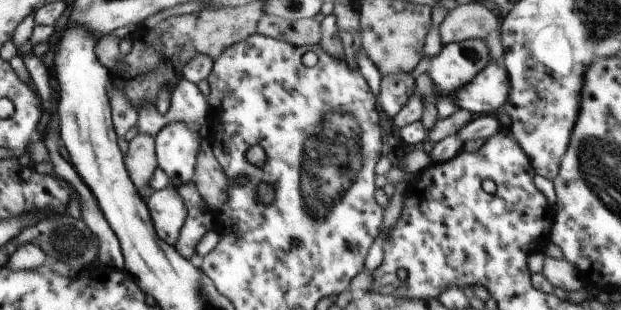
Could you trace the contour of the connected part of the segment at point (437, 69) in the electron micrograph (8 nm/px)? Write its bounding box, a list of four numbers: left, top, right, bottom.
[410,39,488,118]

